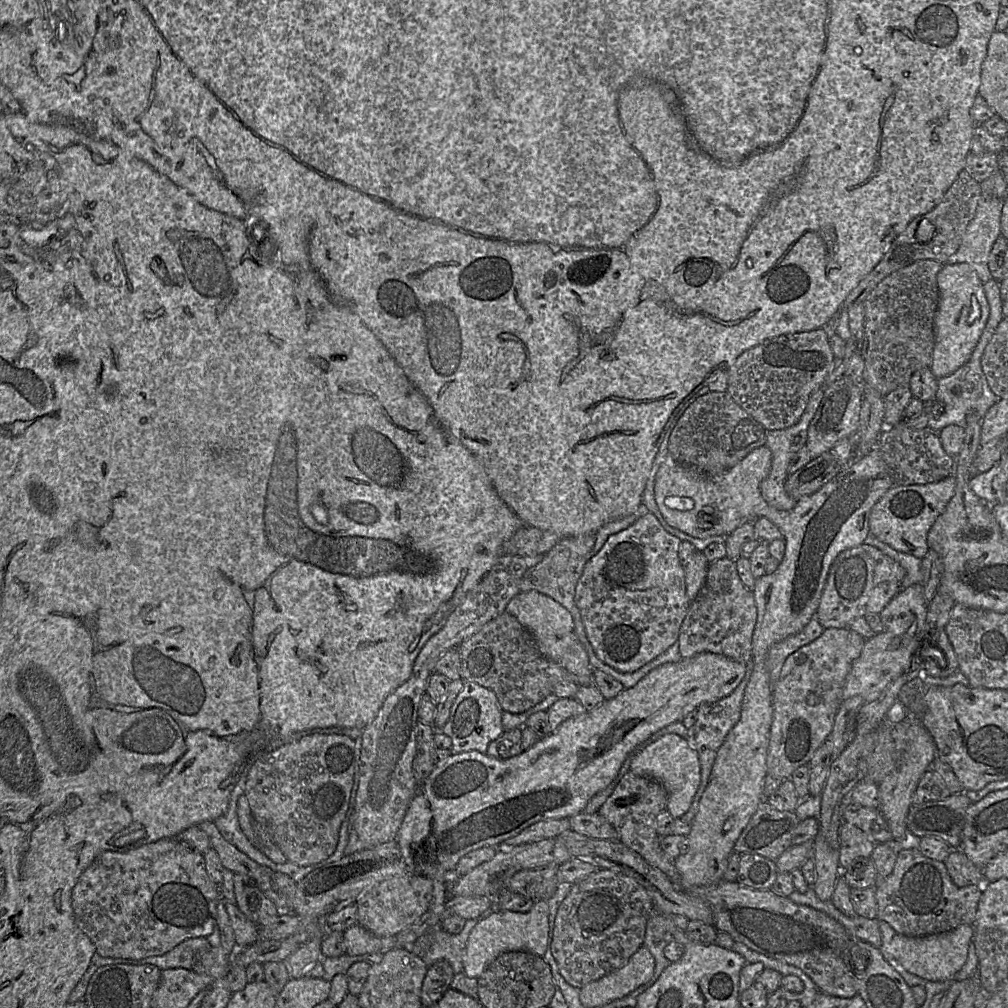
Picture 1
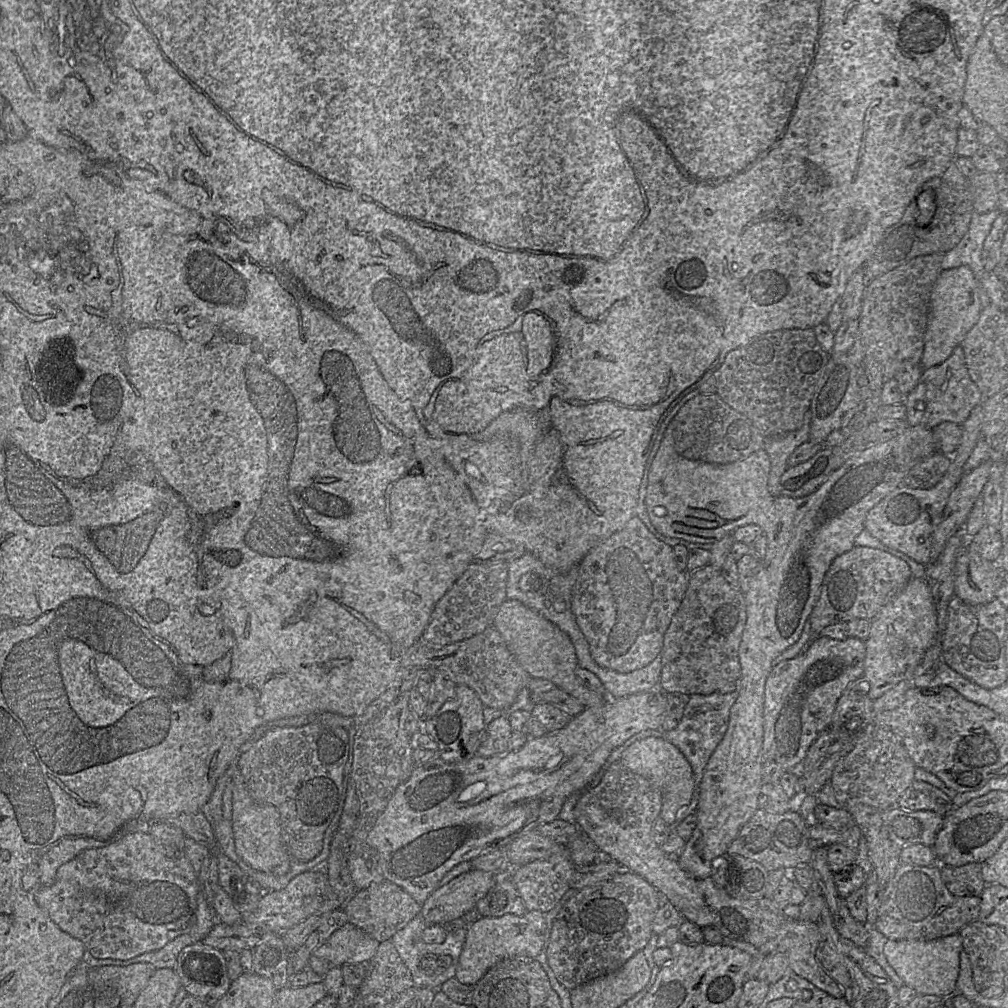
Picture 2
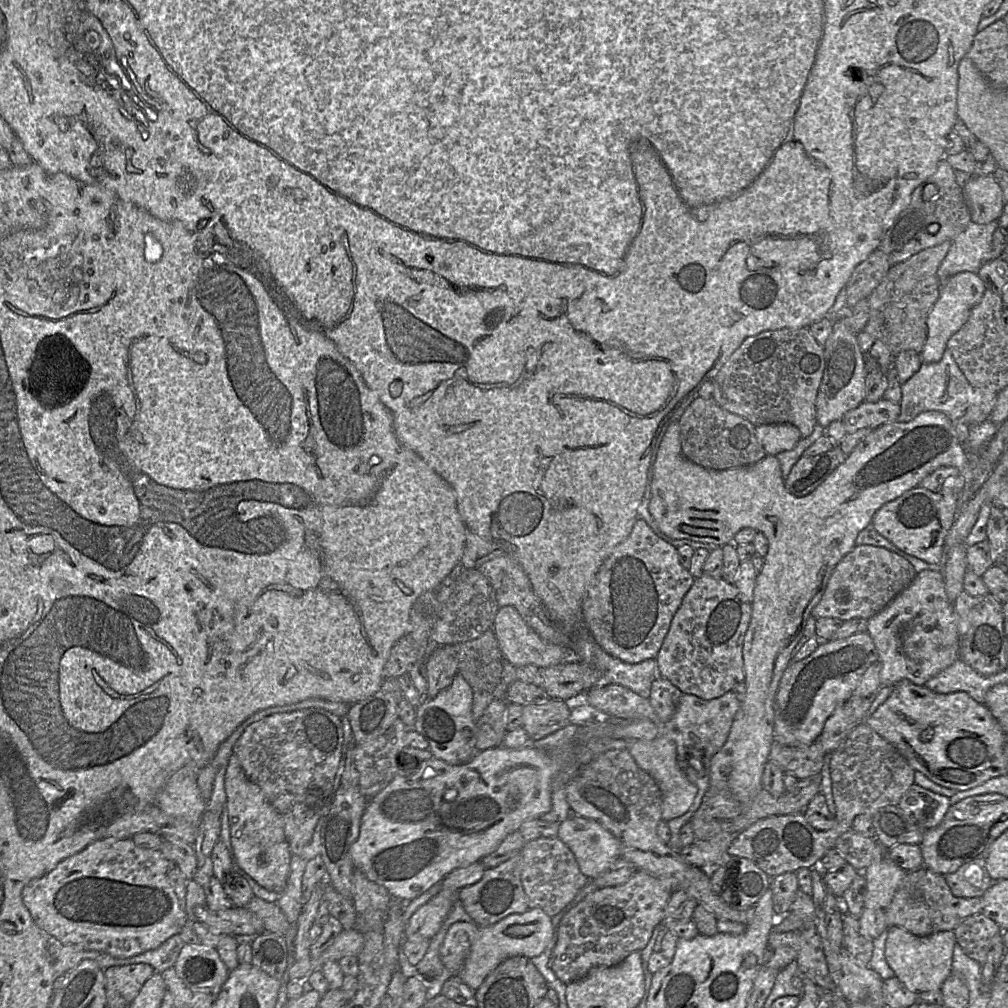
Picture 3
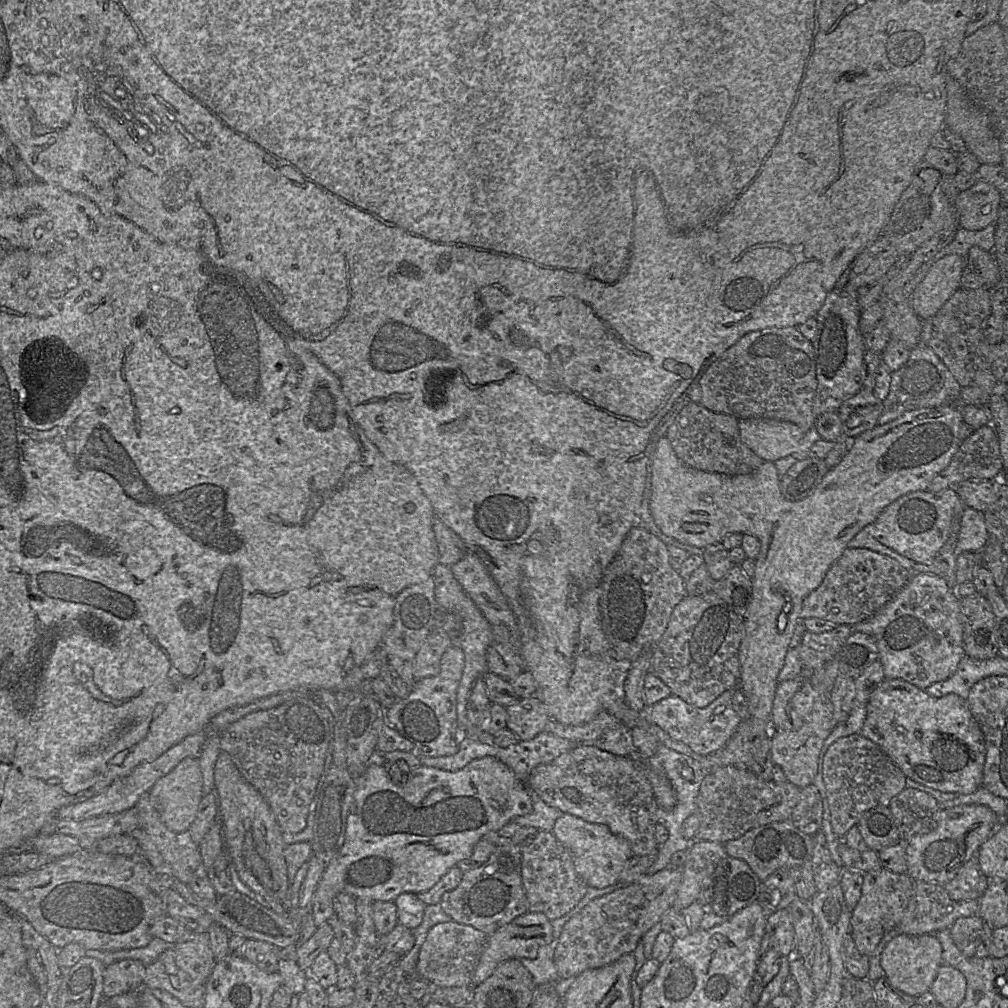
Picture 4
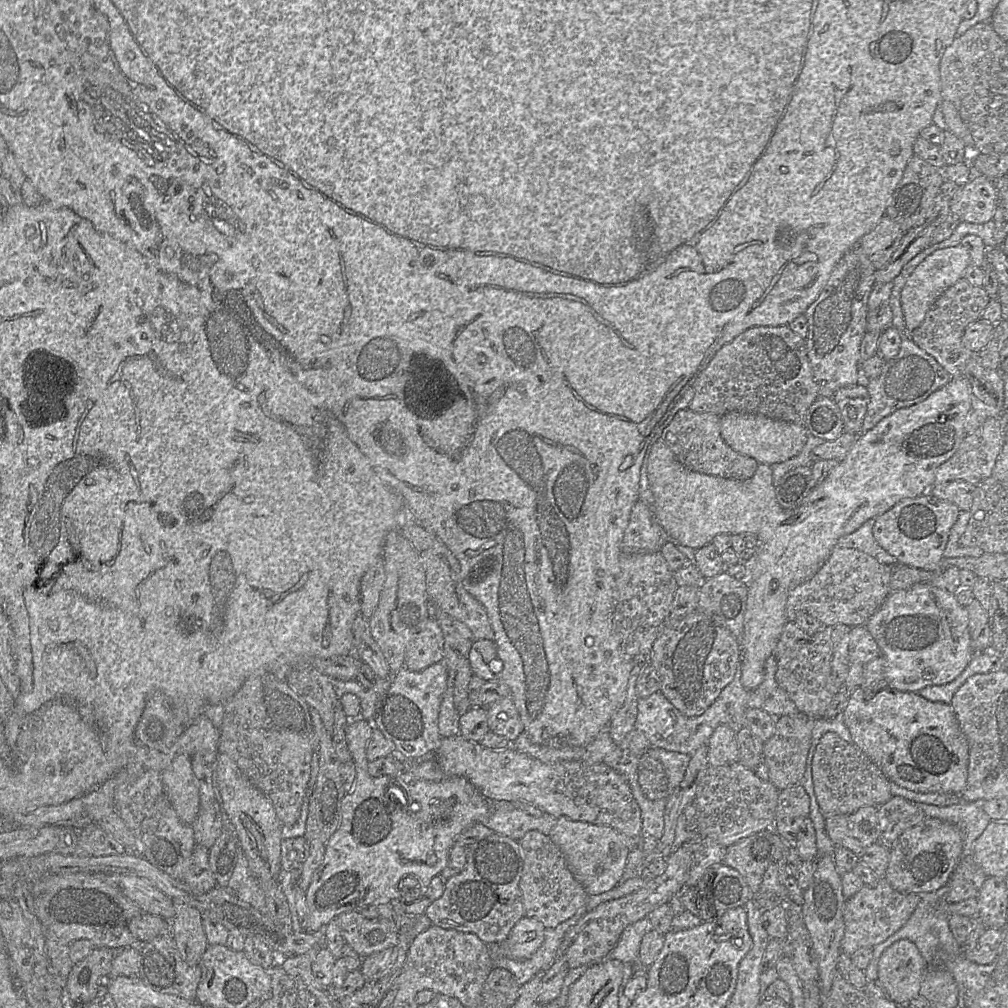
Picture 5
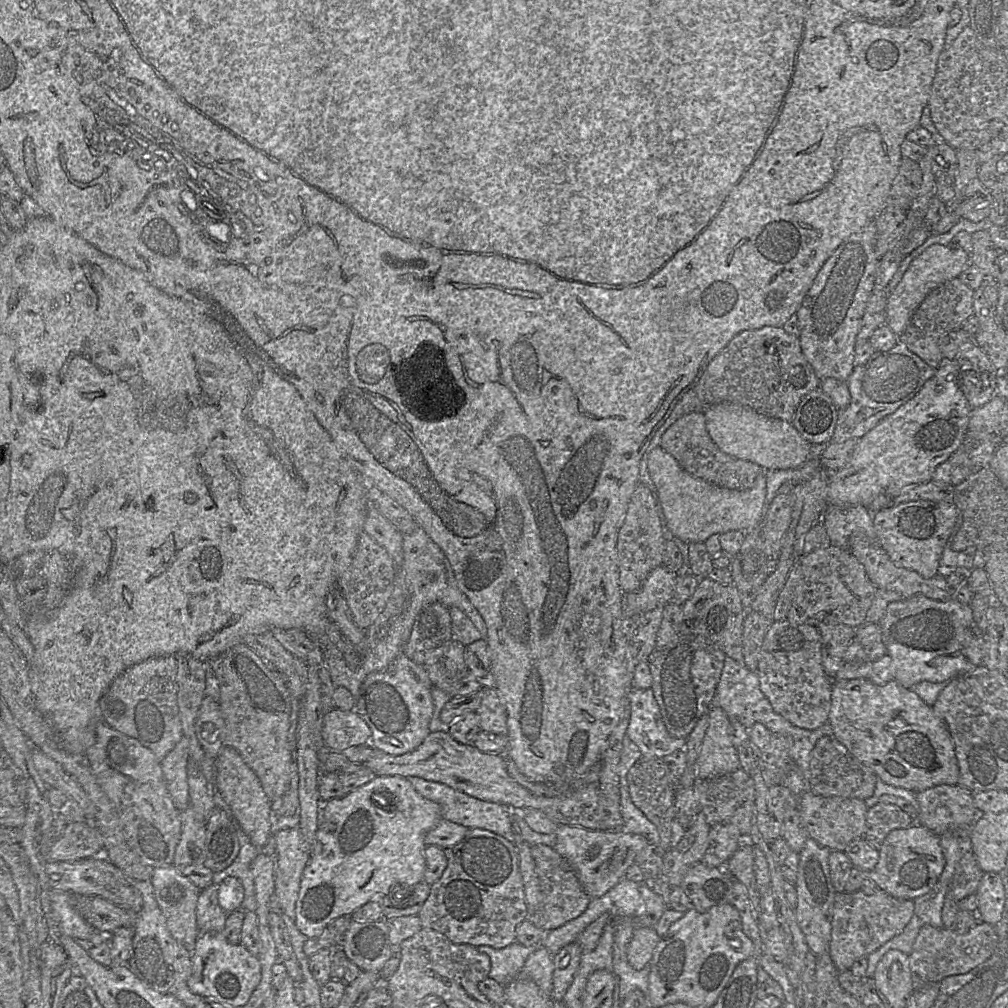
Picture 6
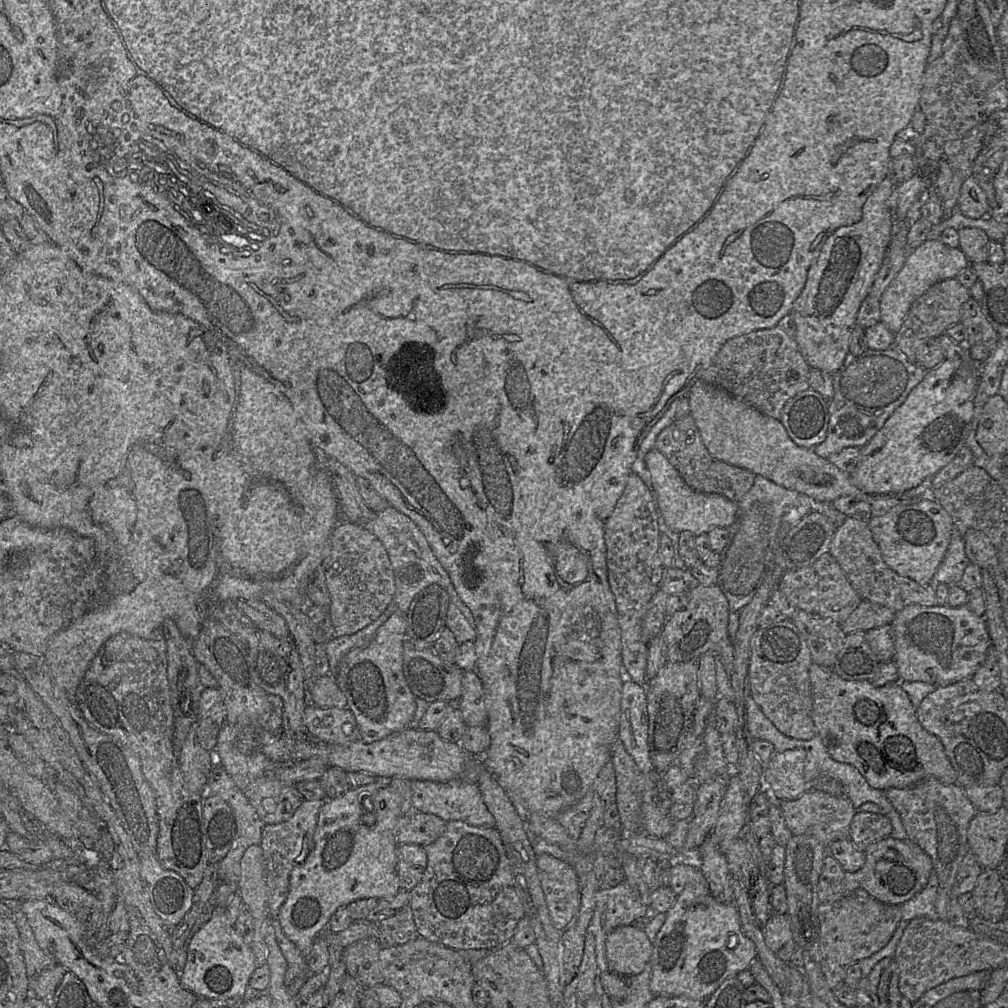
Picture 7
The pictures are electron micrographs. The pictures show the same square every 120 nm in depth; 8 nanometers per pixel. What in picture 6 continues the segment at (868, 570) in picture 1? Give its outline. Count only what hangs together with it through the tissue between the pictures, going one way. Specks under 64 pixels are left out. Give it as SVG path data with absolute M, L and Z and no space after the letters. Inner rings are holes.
M825 546L797 558L778 596L774 621L785 620L789 608L798 605L815 625L824 622L857 628L865 621L876 589L848 549Z

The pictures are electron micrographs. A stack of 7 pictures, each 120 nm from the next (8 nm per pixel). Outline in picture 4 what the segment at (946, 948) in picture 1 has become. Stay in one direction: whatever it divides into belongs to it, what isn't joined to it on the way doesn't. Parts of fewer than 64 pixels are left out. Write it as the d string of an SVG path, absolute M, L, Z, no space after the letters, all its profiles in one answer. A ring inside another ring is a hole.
M899 934L892 938L881 954L881 966L889 982L900 991L913 996L930 992L930 987L942 964L942 946L935 934Z

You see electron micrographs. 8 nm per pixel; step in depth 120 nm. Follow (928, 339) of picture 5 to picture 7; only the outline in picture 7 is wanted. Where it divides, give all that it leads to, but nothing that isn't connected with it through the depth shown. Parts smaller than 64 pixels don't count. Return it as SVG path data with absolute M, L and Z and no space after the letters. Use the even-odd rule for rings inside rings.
M956 278L935 283L913 302L900 330L895 333L894 346L905 353L911 362L915 363L916 349L919 344L931 337L944 334L946 329L959 323L961 308L970 298L969 289Z

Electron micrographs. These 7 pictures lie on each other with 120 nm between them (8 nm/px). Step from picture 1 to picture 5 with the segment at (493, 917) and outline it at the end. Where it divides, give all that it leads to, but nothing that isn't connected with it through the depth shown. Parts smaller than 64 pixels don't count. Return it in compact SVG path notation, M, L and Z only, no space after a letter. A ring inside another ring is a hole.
M524 916L511 929L507 939L494 946L494 955L517 960L530 958L542 945L545 929L542 922Z

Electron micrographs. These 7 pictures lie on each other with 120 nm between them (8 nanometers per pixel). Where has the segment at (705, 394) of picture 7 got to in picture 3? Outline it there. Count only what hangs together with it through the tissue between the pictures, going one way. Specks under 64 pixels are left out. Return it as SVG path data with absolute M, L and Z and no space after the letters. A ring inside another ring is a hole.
M791 423L755 426L755 434L767 455L792 450L801 439L800 431Z

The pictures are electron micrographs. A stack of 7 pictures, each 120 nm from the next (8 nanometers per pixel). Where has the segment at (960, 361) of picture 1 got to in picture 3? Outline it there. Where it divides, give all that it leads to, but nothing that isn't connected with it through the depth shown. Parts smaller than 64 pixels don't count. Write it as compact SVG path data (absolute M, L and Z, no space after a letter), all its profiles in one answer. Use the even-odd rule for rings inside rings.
M965 271L950 276L940 288L939 298L927 317L927 338L919 354L924 363L935 363L941 360L949 338L968 320L971 309L981 302L986 287L978 274Z

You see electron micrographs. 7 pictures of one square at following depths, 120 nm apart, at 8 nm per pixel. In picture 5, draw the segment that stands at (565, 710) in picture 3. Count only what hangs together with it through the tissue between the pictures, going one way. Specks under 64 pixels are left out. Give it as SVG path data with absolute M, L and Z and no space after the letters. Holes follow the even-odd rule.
M512 699L497 700L486 709L490 732L503 736L514 744L524 727Z

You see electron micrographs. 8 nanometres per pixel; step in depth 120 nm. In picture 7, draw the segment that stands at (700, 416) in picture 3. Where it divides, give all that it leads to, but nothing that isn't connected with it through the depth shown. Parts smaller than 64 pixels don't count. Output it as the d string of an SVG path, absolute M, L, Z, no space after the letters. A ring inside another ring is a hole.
M688 415L674 420L658 435L655 449L662 453L678 471L684 482L693 490L705 494L718 494L738 502L752 487L756 475L710 455L702 442L694 419Z

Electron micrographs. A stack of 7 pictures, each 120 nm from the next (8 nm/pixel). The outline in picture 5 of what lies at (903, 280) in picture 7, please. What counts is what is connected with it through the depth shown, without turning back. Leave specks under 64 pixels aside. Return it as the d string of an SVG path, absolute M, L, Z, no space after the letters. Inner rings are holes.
M961 245L935 250L928 255L912 272L901 291L901 307L906 330L910 333L921 325L927 311L936 299L950 286L963 277L970 264L969 254Z

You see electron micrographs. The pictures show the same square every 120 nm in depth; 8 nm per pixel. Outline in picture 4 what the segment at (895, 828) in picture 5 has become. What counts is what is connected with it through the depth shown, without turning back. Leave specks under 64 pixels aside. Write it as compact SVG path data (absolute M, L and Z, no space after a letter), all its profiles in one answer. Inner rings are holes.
M905 787L890 804L901 843L908 842L914 835L928 833L938 823L938 802L926 792Z

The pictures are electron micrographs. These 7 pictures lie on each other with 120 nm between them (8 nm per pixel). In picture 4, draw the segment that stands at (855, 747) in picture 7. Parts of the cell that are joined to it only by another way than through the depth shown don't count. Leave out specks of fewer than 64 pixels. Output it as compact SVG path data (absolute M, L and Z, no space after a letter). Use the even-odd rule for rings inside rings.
M888 678L871 693L866 711L860 734L878 745L906 777L944 793L971 794L982 786L986 756L984 736L962 697L949 693L935 698L903 679Z

